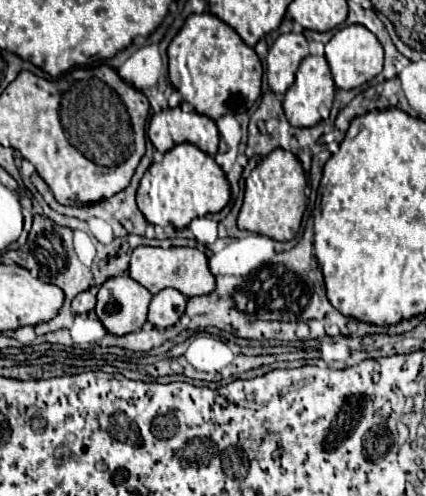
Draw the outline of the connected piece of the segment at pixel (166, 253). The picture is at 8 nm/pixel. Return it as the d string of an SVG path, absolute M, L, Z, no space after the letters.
M137 247L131 255L131 277L141 283L147 291L157 295L159 291L173 287L181 291L185 297L195 297L195 295L207 295L215 289L215 275L209 271L207 255L199 249L191 247Z

